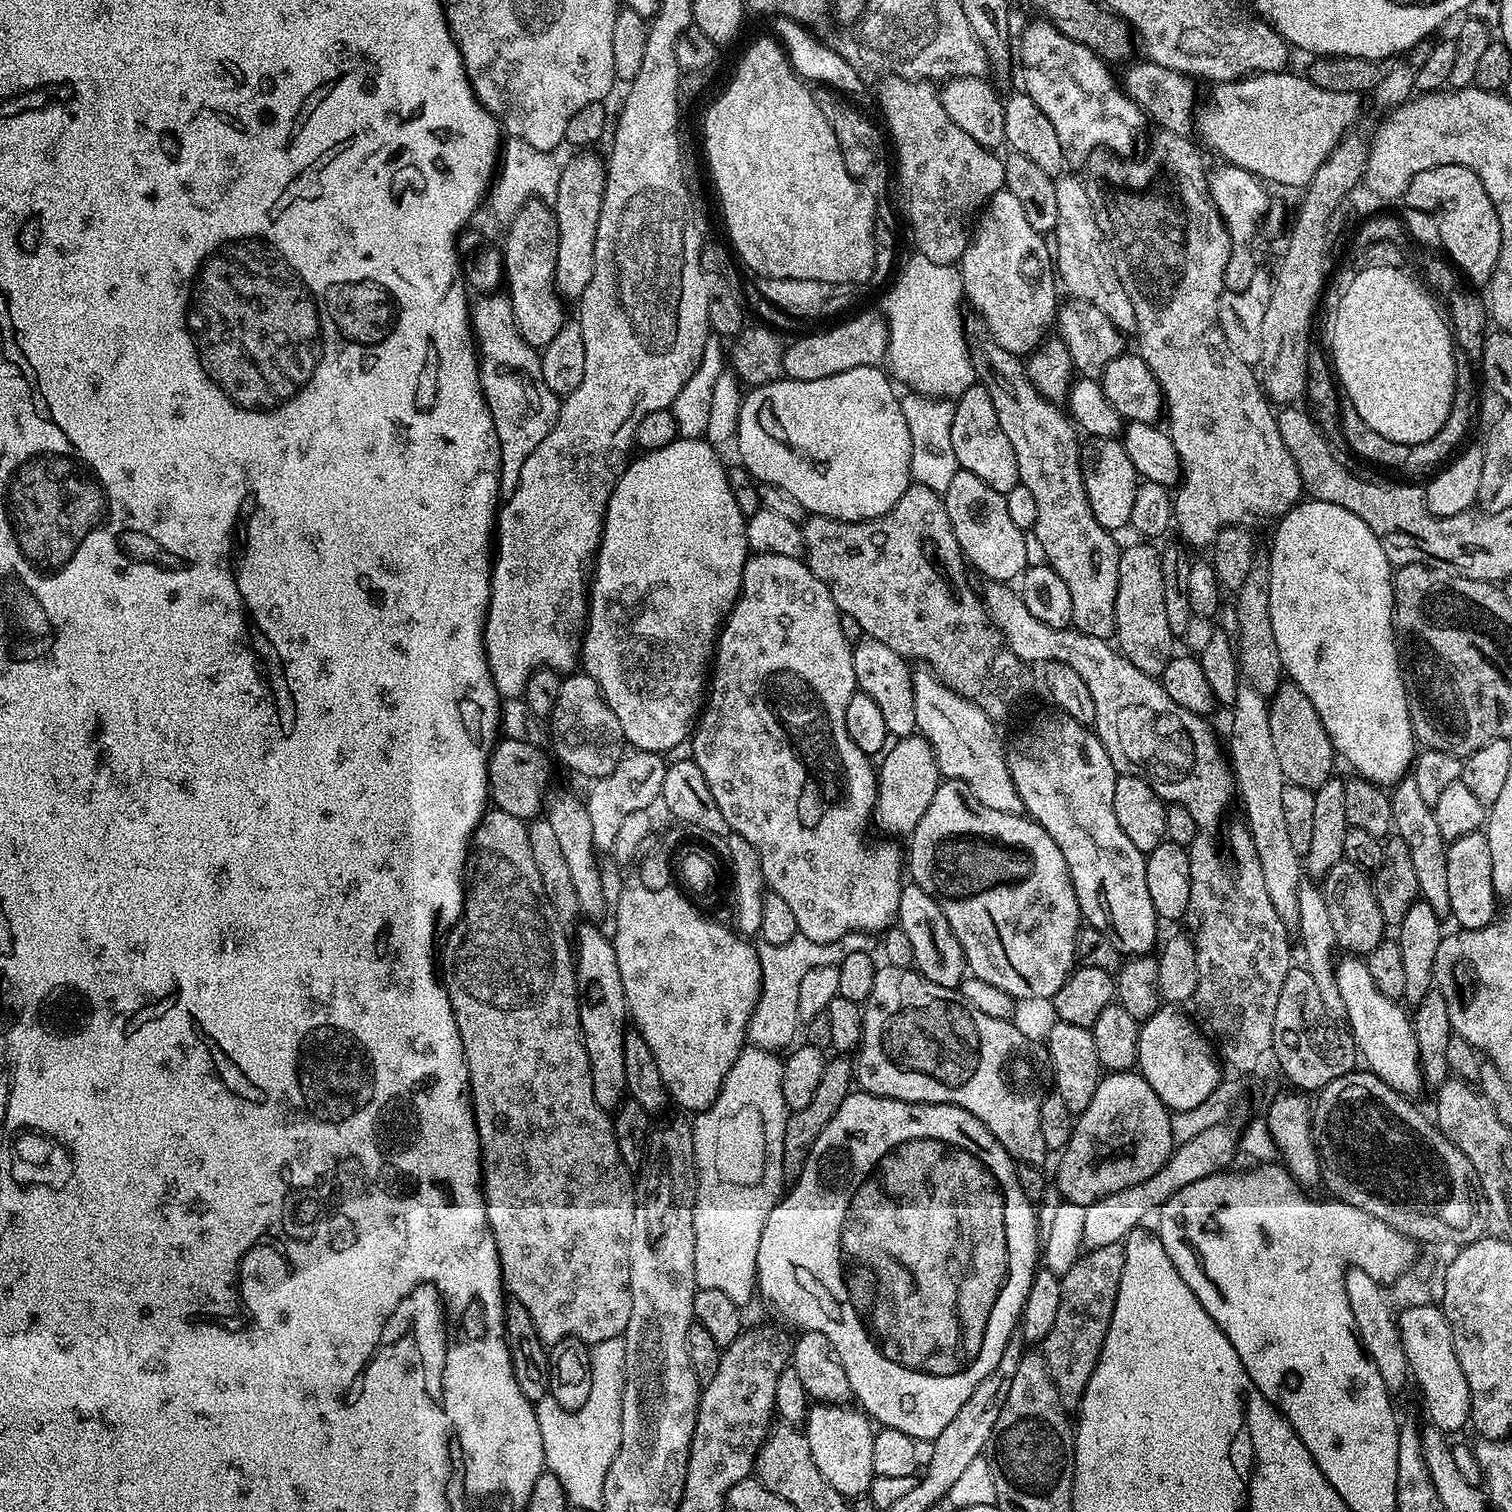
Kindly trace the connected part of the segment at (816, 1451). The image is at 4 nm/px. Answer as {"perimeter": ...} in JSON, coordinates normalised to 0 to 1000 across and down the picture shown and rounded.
{"perimeter":[[[538,928],[531,940],[530,946],[536,954],[536,964],[541,970],[541,975],[560,991],[571,989],[579,976],[578,971],[578,952],[579,947],[576,938],[565,931],[558,929]]]}

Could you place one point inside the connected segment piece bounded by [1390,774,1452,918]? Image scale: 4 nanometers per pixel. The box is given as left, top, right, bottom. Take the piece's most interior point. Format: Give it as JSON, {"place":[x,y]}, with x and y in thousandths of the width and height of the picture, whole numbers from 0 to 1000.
{"place":[935,544]}

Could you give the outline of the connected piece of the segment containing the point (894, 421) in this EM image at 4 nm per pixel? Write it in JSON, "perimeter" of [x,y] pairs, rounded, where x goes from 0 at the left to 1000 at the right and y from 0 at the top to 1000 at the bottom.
{"perimeter":[[[565,242],[565,245],[557,245],[557,247],[549,247],[549,250],[538,250],[538,251],[522,251],[517,250],[508,255],[498,256],[489,265],[488,282],[485,289],[487,299],[489,301],[489,306],[498,317],[503,320],[517,322],[520,324],[526,332],[529,333],[532,339],[538,341],[546,341],[550,344],[559,344],[567,345],[568,344],[577,344],[586,340],[599,327],[601,320],[604,319],[602,306],[603,305],[603,296],[602,295],[602,284],[599,282],[599,276],[597,274],[596,263],[593,262],[591,252],[588,247],[582,242]]]}

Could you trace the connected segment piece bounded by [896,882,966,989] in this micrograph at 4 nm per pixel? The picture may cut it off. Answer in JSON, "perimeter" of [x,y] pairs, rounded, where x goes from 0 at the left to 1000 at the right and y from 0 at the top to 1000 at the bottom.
{"perimeter":[[[601,583],[598,585],[597,591],[594,594],[593,608],[594,613],[599,615],[599,620],[602,620],[602,626],[604,628],[603,637],[605,642],[620,652],[634,654],[635,651],[639,647],[638,629],[631,615],[628,615],[628,610],[626,610],[626,604],[623,604],[623,599],[620,599],[620,597],[618,597],[618,594],[615,594],[615,591],[612,591],[612,589],[610,589],[605,583]]]}

